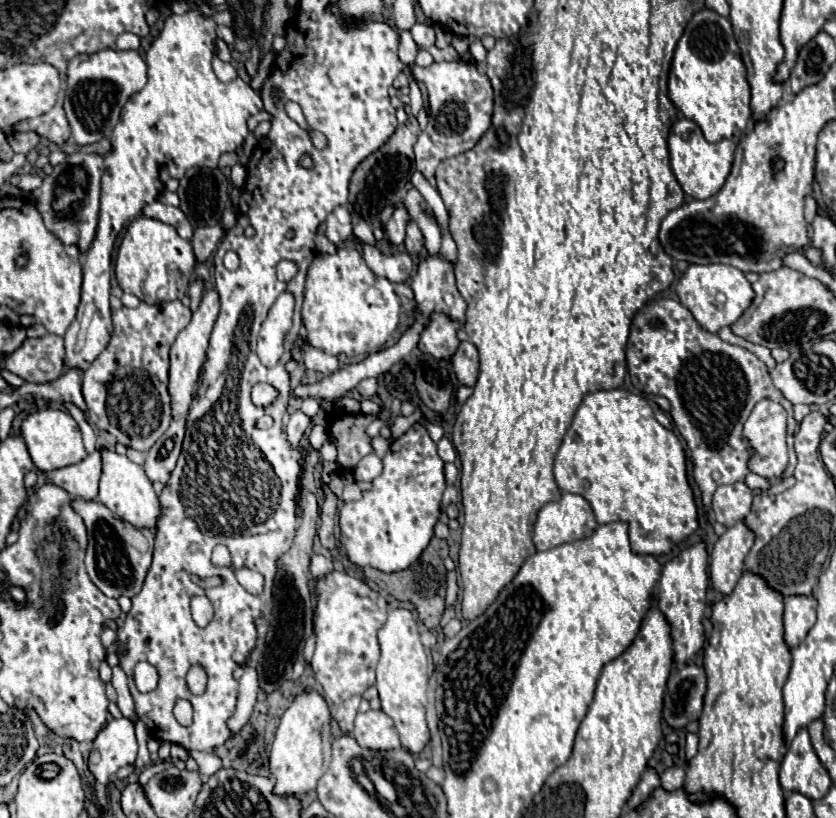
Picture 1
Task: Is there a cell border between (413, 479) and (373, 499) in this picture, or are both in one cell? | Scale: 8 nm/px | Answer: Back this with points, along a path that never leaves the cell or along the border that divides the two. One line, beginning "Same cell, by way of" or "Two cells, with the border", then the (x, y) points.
Same cell, by way of (392, 505)

